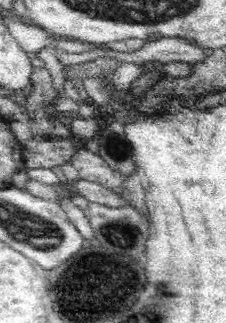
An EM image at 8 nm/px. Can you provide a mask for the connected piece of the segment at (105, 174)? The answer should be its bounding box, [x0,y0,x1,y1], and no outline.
[71,148,125,193]

